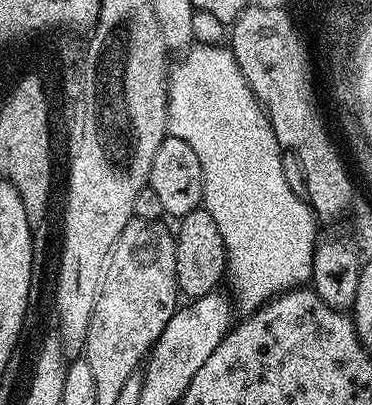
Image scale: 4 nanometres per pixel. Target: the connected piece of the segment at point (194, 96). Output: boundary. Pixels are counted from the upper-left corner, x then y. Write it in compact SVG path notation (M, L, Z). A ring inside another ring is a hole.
M198 42L183 56L186 57L168 72L166 127L169 135L188 142L196 158L200 158L200 170L204 170L202 202L216 221L220 238L224 238L226 276L231 279L229 291L233 303L245 310L261 308L281 292L303 287L313 277L316 217L309 203L294 193L282 169L284 149L278 144L270 119L244 78L233 51L222 44Z

